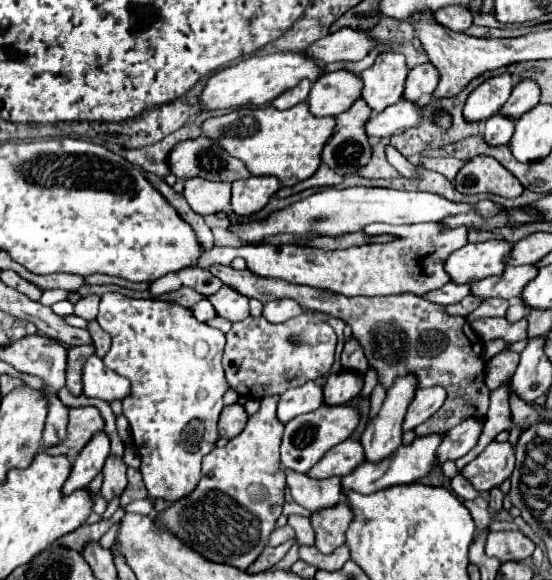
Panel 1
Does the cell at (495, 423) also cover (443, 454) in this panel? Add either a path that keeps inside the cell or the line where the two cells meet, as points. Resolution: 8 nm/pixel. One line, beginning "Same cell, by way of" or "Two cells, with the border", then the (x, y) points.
Two cells, with the border (455, 462), (476, 446), (482, 433), (482, 424)

